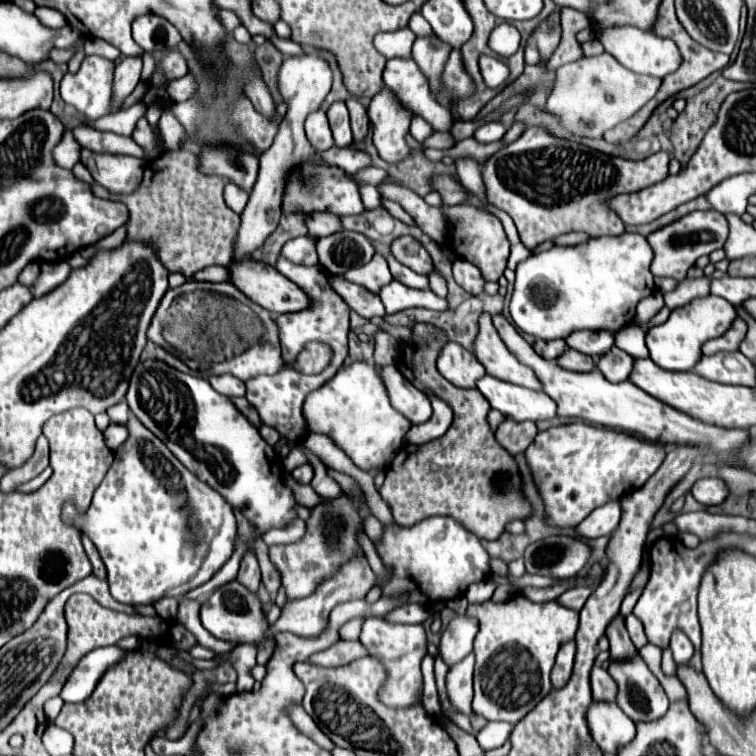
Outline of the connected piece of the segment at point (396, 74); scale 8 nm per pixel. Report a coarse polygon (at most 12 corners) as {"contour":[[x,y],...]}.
{"contour":[[414,57],[390,59],[384,83],[434,131],[450,131],[452,111],[430,97]]}

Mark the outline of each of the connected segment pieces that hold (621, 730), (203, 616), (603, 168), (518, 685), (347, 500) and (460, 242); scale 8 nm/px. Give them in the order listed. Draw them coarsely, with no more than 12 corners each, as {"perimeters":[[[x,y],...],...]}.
{"perimeters":[[[592,703],[588,727],[604,753],[618,755],[636,725],[616,703]],[[230,581],[200,607],[216,639],[256,645],[258,665],[276,649],[256,593]],[[528,127],[484,169],[534,249],[622,235],[608,199],[668,177],[668,153],[610,157]],[[522,593],[468,613],[472,709],[516,725],[552,689],[578,611]],[[360,503],[310,507],[298,543],[272,545],[288,601],[362,553]],[[474,205],[440,207],[456,257],[486,281],[506,269],[498,217]]]}

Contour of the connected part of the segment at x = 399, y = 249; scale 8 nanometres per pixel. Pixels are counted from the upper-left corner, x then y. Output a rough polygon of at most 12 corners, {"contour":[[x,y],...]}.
{"contour":[[398,237],[392,255],[416,273],[434,271],[428,251],[414,237]]}

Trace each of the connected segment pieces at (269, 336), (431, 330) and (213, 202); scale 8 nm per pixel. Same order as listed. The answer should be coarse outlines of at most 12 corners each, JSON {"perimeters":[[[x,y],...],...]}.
{"perimeters":[[[252,303],[266,325],[266,341],[234,359],[210,365],[206,375],[238,379],[280,371],[282,347],[270,311]],[[414,325],[398,369],[452,407],[406,445],[380,495],[396,523],[450,515],[492,541],[532,517],[478,389],[438,373],[446,337]],[[186,143],[146,163],[128,239],[170,273],[228,267],[240,217],[230,179]]]}

